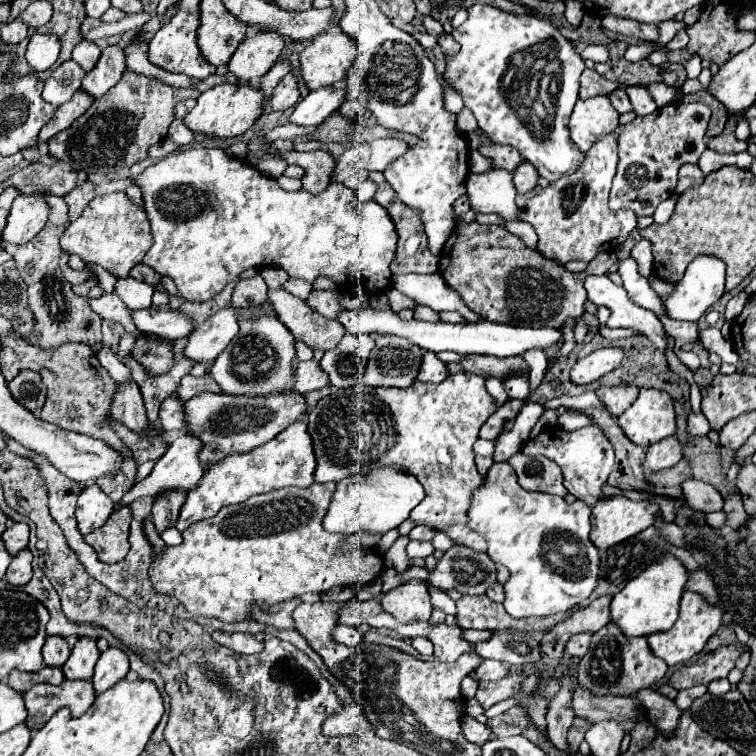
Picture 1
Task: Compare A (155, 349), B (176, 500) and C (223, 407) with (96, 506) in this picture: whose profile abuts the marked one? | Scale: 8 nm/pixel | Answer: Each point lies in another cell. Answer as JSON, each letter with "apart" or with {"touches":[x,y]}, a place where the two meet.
{"A":"apart","B":"apart","C":"apart"}

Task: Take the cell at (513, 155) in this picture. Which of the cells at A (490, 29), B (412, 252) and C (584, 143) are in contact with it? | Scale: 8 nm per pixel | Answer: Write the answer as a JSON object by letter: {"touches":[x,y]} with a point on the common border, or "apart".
{"A":{"touches":[510,145]},"B":"apart","C":"apart"}

